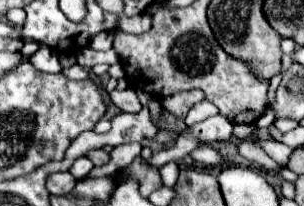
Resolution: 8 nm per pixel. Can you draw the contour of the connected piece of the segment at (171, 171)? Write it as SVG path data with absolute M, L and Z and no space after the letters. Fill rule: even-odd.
M167 163L167 165L163 165L163 167L159 169L159 173L161 173L161 177L163 177L163 183L165 183L167 187L173 187L175 181L177 181L177 175L179 175L179 167L177 167L177 163Z

